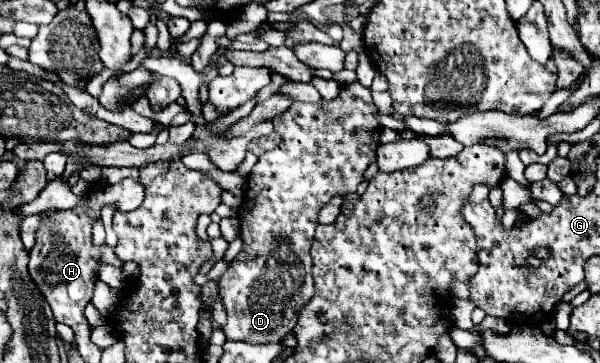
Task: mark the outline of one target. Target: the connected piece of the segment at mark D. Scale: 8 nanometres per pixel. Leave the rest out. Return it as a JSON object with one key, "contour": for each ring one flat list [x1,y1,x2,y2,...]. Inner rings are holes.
{"contour":[[358,81,342,85,336,99,320,103,292,103,290,109,276,115,272,125,282,135,282,143,258,157,258,163,248,175,248,187,244,201,238,209,240,237,244,241,242,251,230,263,228,271,220,277,220,299,226,309,228,323,222,327,228,341,246,341,254,345,282,343,284,337,294,329,298,309,302,309,314,295,312,281,312,257,310,245,314,241,314,229,318,225,320,209,330,203,334,195,354,193,362,181,362,173,376,159,374,151,380,145,380,121,376,119,376,105,372,91]]}

